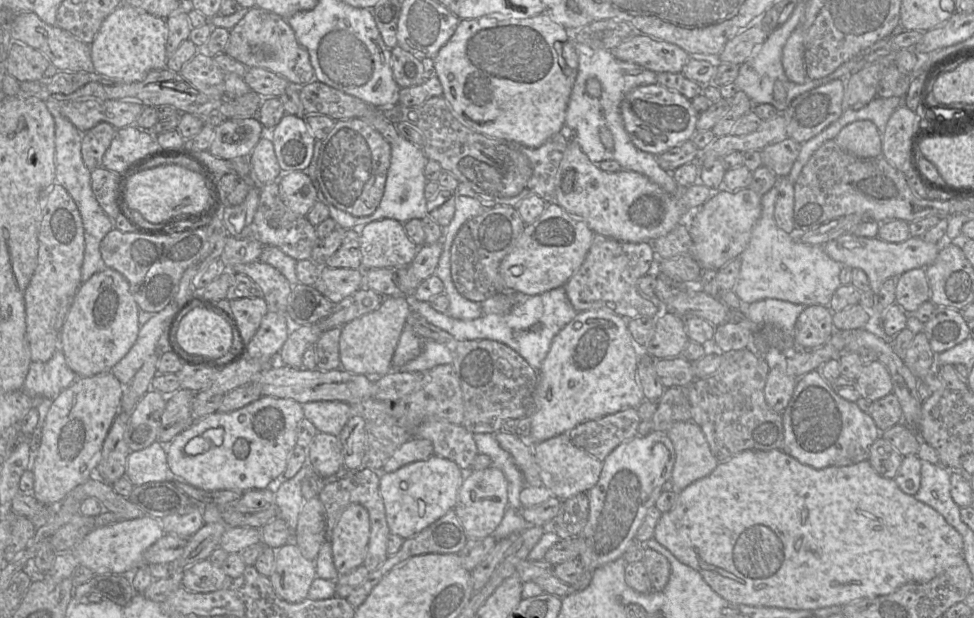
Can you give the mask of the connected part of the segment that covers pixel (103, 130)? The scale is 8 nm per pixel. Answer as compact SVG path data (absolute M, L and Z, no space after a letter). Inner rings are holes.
M100 122L83 133L81 154L85 166L90 170L102 167L102 160L117 129L107 122Z

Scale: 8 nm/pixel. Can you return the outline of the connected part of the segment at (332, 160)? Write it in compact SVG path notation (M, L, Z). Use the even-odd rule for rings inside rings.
M359 118L336 120L335 125L333 129L330 131L330 133L323 140L316 140L314 145L314 153L311 161L309 174L311 175L312 183L316 188L318 201L321 201L322 203L325 204L331 204L335 208L344 211L352 216L356 217L370 216L377 209L382 199L386 184L387 173L390 166L390 161L391 161L390 143L375 128L373 128L372 126L367 124L364 120Z

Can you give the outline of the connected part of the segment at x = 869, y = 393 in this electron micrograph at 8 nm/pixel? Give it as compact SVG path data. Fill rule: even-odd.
M879 360L864 365L856 382L861 397L871 402L883 398L893 391L890 373Z

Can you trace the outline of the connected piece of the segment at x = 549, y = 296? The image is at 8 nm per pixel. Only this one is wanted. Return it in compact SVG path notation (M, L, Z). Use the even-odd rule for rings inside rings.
M565 287L552 289L527 298L517 304L507 315L488 314L473 320L460 320L434 310L428 302L410 299L410 308L456 340L493 340L512 348L536 371L549 352L553 338L579 313L566 296Z

